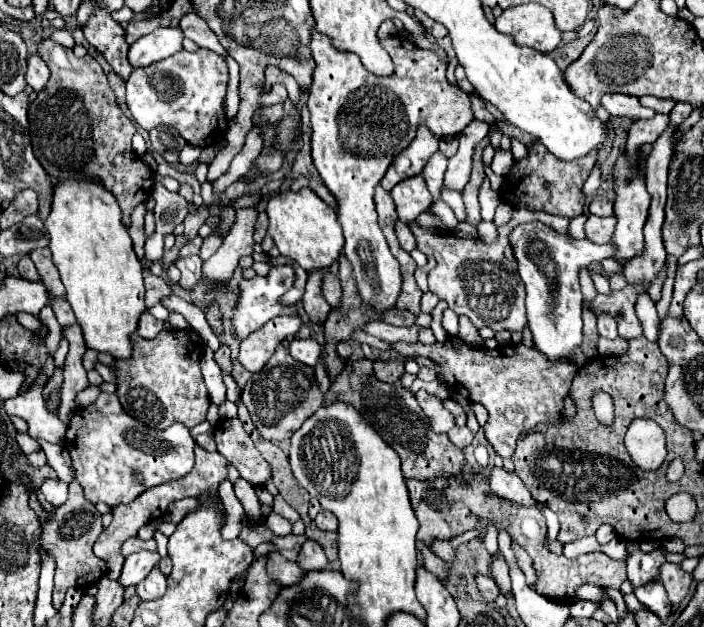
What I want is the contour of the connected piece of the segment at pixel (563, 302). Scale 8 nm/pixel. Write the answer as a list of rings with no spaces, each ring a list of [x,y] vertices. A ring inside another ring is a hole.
[[[540,222],[518,226],[510,234],[518,272],[526,284],[526,316],[532,332],[534,348],[546,356],[548,362],[570,362],[574,366],[586,364],[582,352],[582,296],[576,296],[576,278],[582,266],[612,258],[612,242],[592,244],[590,240],[576,240],[564,236]]]

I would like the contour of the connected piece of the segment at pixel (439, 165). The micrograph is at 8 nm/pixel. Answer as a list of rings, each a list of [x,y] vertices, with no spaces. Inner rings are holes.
[[[436,152],[436,154],[428,160],[426,170],[424,170],[424,174],[422,174],[424,180],[426,180],[426,184],[428,184],[428,190],[432,192],[432,198],[434,198],[434,200],[440,200],[446,164],[448,164],[448,158],[446,158],[442,152]]]

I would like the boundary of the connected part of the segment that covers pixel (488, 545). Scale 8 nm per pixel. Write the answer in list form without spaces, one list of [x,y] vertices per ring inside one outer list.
[[[488,524],[488,530],[485,536],[484,546],[490,553],[493,553],[493,555],[499,551],[497,537],[498,531],[494,527],[494,525]]]

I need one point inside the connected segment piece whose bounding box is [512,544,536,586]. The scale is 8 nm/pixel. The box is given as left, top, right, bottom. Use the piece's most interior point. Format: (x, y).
(524, 560)

